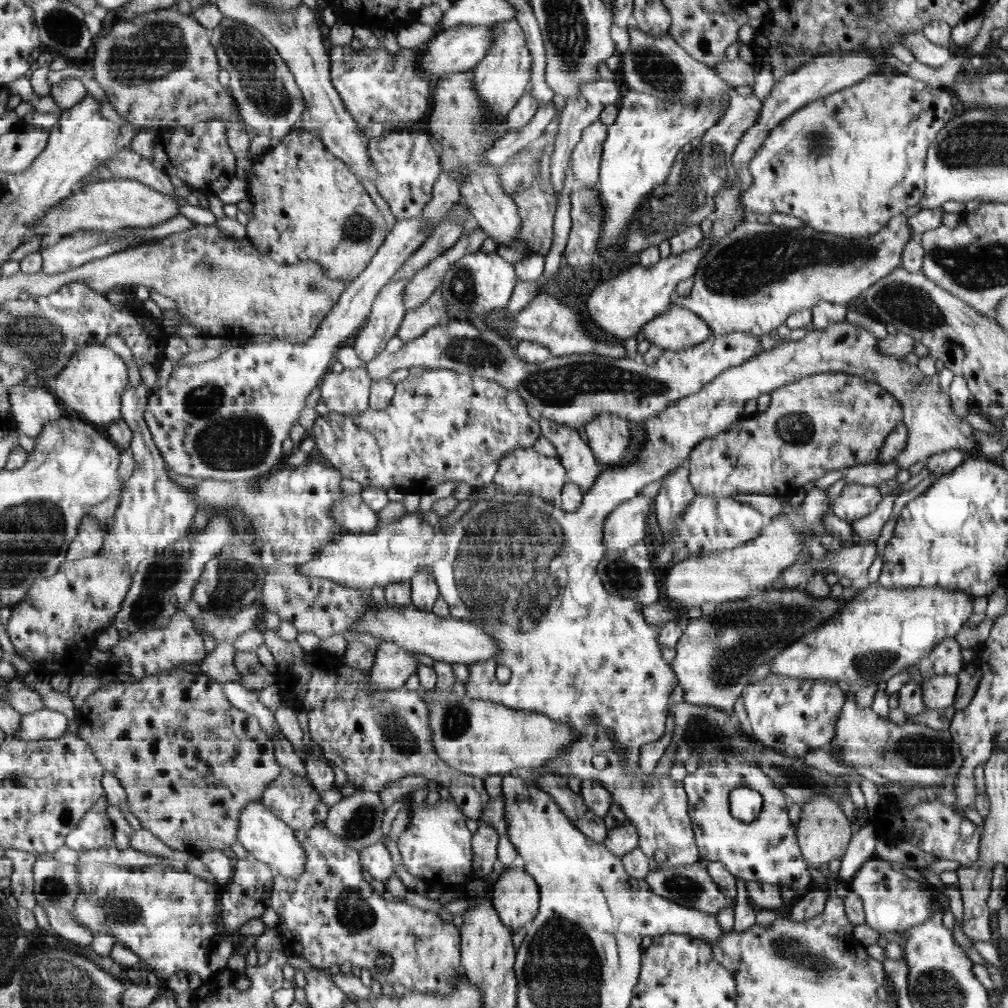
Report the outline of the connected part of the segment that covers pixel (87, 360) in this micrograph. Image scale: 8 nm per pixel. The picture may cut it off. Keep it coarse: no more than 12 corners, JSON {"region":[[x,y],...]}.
{"region":[[79,348],[55,394],[81,420],[121,420],[129,370],[111,348]]}

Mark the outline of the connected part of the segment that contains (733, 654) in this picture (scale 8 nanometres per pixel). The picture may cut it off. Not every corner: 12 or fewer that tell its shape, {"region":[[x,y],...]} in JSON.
{"region":[[759,590],[689,618],[683,702],[733,716],[763,660],[841,602]]}

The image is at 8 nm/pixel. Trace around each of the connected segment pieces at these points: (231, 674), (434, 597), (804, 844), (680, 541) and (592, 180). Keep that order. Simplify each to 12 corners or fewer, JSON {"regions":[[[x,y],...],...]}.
{"regions":[[[231,644],[217,646],[203,662],[199,674],[229,684],[241,680]],[[433,566],[413,576],[413,604],[433,612],[441,588]],[[823,794],[799,806],[797,840],[815,868],[841,858],[851,824]],[[697,498],[669,546],[689,556],[741,548],[761,514],[729,498]],[[609,124],[583,130],[571,156],[575,180],[593,186],[601,168]]]}

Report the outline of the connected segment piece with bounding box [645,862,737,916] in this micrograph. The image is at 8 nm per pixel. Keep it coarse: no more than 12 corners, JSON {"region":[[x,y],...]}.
{"region":[[699,862],[649,872],[653,894],[717,916],[733,910]]}

